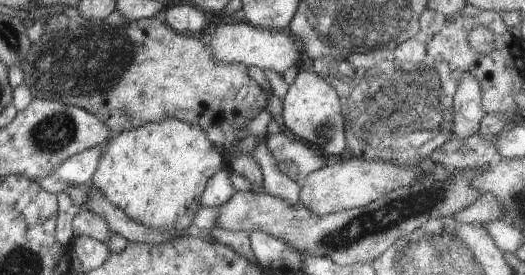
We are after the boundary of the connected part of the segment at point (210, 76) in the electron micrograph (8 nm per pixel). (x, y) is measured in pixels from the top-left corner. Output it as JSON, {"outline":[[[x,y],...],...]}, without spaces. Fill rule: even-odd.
{"outline":[[[160,16],[130,21],[126,25],[71,25],[67,29],[50,29],[42,33],[38,40],[28,43],[28,53],[20,59],[21,83],[32,93],[32,98],[64,103],[88,111],[100,119],[114,134],[141,127],[150,121],[178,119],[192,123],[202,129],[210,143],[214,143],[228,156],[228,169],[250,183],[250,192],[261,190],[261,169],[250,155],[236,155],[236,137],[248,121],[264,107],[264,93],[246,75],[246,67],[238,63],[216,63],[208,45],[200,41],[200,36],[177,33],[165,24]]]}

